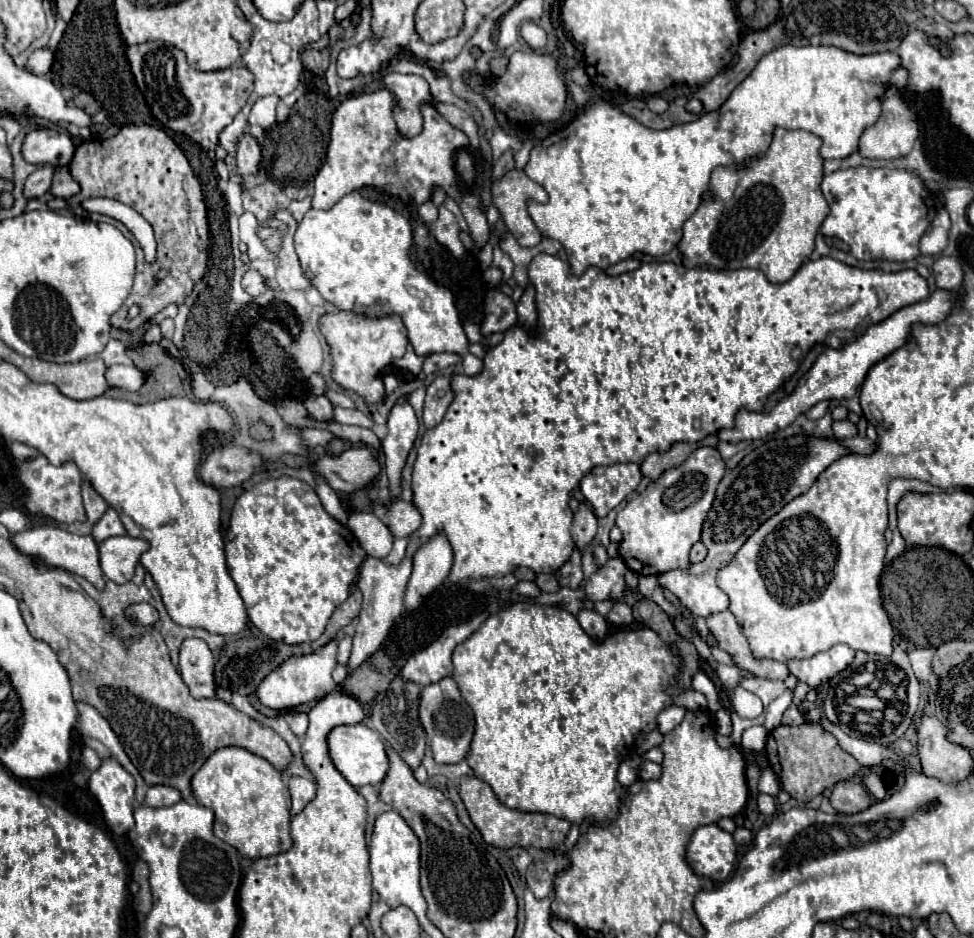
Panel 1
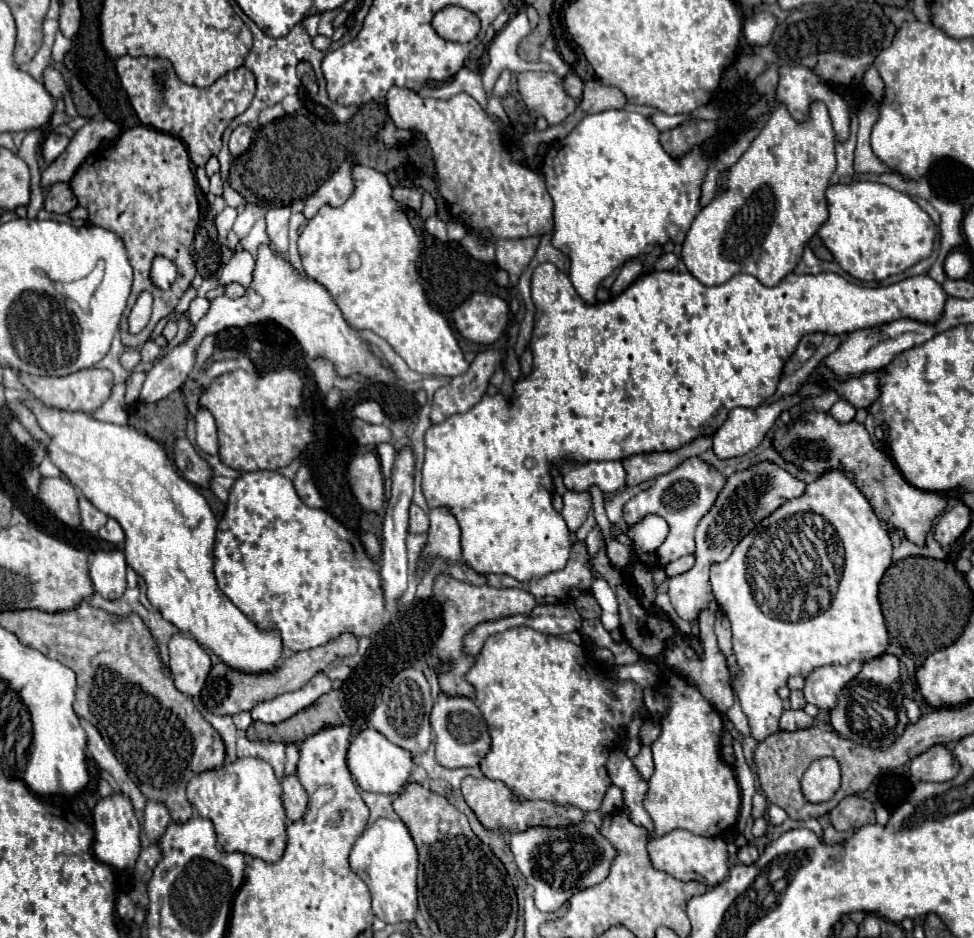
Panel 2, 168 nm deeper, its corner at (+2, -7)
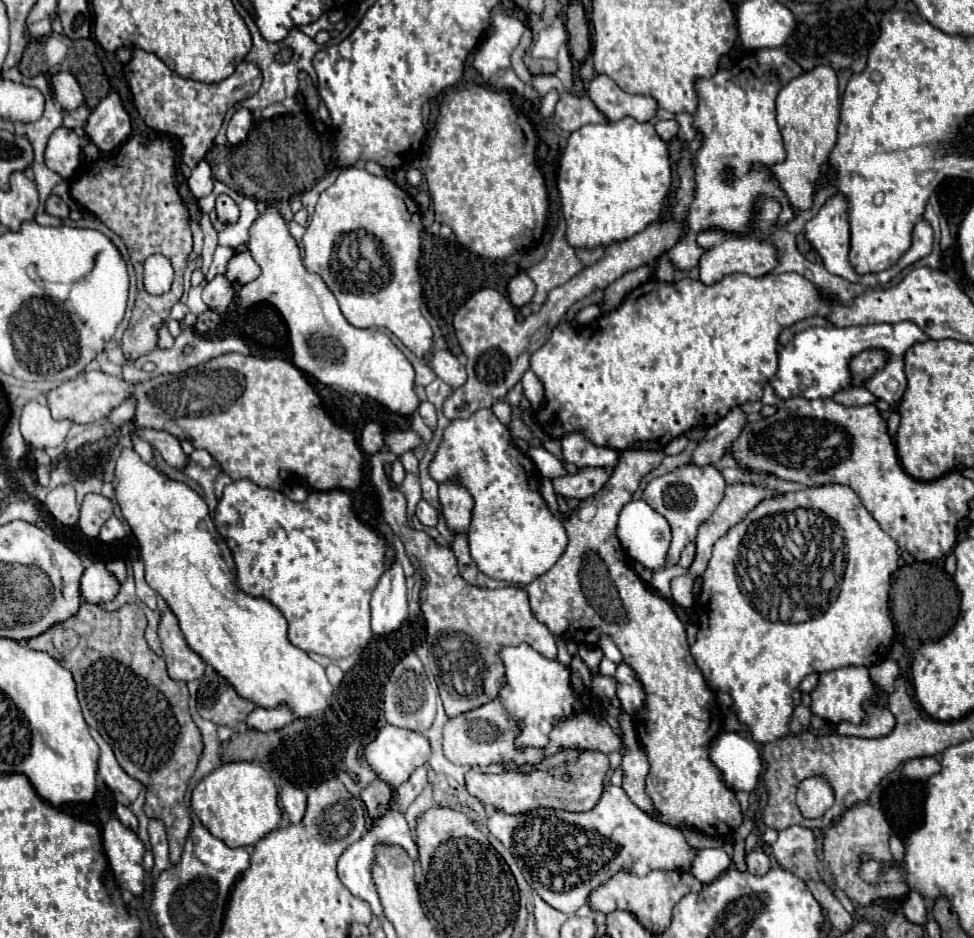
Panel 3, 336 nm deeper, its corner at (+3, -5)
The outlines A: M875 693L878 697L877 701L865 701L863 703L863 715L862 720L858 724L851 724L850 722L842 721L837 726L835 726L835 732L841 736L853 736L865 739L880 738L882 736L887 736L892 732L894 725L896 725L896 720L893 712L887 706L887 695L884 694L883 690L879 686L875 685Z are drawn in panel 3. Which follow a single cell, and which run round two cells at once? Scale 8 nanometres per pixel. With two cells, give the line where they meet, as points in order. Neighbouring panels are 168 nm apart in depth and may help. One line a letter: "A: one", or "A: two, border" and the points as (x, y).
A: one

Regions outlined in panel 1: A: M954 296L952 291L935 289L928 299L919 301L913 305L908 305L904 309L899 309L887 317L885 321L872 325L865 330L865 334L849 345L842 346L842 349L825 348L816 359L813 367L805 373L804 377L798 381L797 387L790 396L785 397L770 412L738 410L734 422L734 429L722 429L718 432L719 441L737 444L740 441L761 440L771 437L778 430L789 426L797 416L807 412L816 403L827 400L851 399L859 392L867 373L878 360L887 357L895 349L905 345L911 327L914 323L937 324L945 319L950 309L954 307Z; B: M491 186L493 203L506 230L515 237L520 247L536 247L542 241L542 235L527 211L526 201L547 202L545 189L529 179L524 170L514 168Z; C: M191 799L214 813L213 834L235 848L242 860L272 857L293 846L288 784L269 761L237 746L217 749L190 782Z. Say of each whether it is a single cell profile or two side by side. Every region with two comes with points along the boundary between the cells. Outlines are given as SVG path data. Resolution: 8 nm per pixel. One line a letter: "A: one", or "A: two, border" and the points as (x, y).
A: one
B: one
C: one

